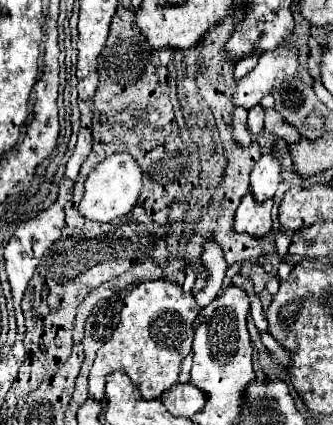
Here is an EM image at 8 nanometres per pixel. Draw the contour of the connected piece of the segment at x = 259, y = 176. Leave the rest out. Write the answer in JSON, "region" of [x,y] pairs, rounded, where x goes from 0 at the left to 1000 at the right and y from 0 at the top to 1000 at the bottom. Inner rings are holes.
{"region":[[[820,346],[808,360],[784,365],[766,398],[754,402],[754,449],[766,454],[766,468],[772,473],[814,468],[832,449],[838,426],[844,426],[844,365],[832,346]]]}

